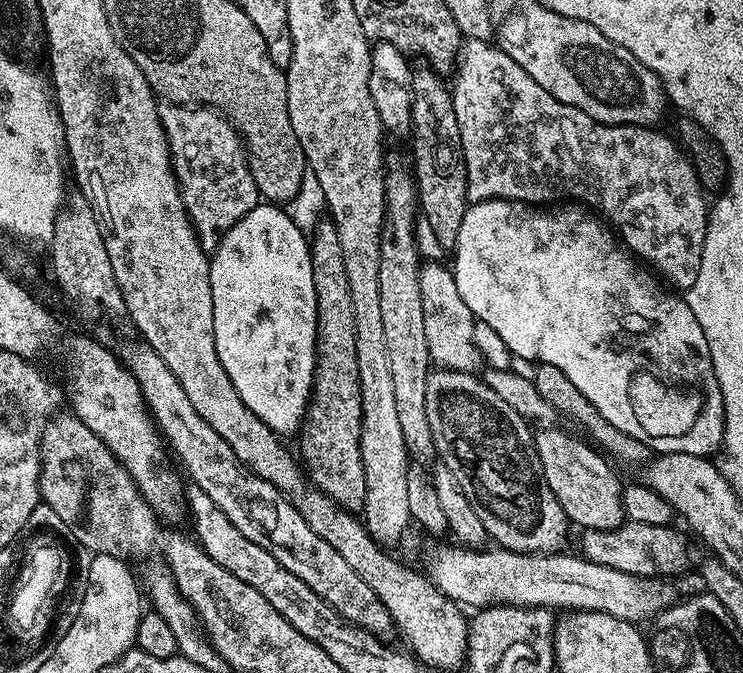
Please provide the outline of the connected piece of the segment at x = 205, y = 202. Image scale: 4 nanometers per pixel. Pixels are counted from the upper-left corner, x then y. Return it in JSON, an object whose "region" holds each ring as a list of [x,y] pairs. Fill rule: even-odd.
{"region":[[[168,104],[160,108],[160,121],[168,135],[168,149],[172,152],[172,166],[176,173],[188,217],[206,250],[215,249],[221,235],[239,222],[242,217],[261,203],[262,197],[252,177],[246,145],[236,127],[219,112],[203,106]]]}

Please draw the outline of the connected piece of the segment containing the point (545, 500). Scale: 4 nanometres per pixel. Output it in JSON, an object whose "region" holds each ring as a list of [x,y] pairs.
{"region":[[[452,396],[452,400],[440,400],[440,404],[432,408],[430,418],[430,430],[436,439],[435,451],[444,459],[441,460],[443,467],[452,469],[460,480],[461,488],[471,500],[487,535],[493,536],[497,540],[495,543],[509,552],[559,553],[568,536],[570,521],[544,477],[533,425],[507,402],[500,404],[500,412],[492,412],[492,408],[484,408],[480,400],[468,400],[468,396],[464,396],[464,400],[456,400],[456,396]]]}

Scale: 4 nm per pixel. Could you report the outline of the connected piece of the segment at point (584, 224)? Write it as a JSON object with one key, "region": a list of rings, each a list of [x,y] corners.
{"region":[[[481,200],[473,203],[462,218],[462,226],[458,230],[458,238],[454,245],[456,251],[454,275],[463,301],[470,306],[472,315],[477,320],[486,322],[491,329],[498,332],[499,338],[504,340],[513,355],[521,356],[536,364],[558,366],[558,370],[562,370],[562,374],[566,374],[566,378],[570,378],[582,390],[582,394],[586,394],[586,398],[590,398],[590,402],[598,406],[602,418],[606,418],[610,426],[630,434],[630,438],[638,438],[638,442],[642,442],[656,454],[685,452],[711,457],[712,451],[715,448],[719,449],[724,443],[724,395],[716,381],[716,372],[712,369],[708,338],[704,335],[700,320],[694,318],[691,303],[685,297],[683,300],[682,297],[675,296],[680,294],[669,290],[663,283],[656,284],[657,277],[651,271],[644,272],[645,265],[633,253],[626,250],[611,227],[603,228],[598,221],[592,220],[591,211],[580,206],[572,207],[576,208],[560,208],[557,212],[544,212],[548,210],[540,206],[522,204],[519,200]]]}

